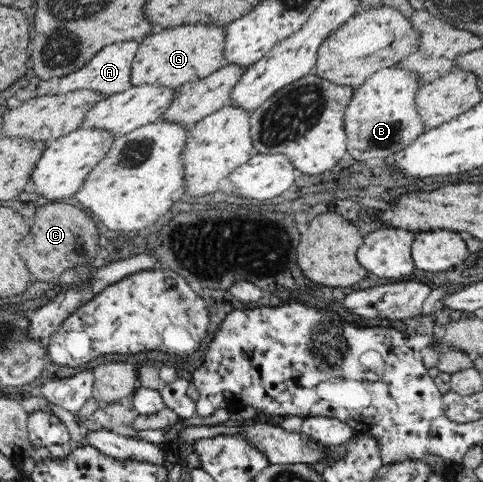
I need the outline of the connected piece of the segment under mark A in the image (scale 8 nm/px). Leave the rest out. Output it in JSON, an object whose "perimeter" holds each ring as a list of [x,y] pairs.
{"perimeter":[[[116,42],[108,45],[99,51],[88,61],[88,64],[82,69],[75,71],[71,75],[65,76],[61,80],[60,94],[76,92],[82,89],[90,89],[90,92],[96,92],[100,96],[108,98],[109,96],[123,93],[130,89],[130,70],[137,50],[138,43]]]}

